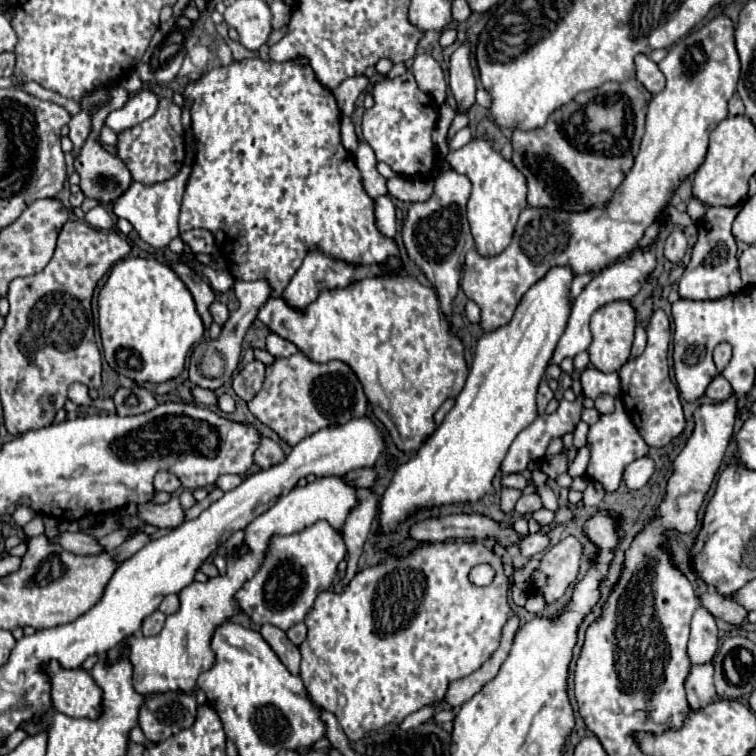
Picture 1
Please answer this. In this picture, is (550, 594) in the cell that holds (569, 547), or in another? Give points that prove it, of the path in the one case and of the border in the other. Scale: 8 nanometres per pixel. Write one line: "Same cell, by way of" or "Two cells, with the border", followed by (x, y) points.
Same cell, by way of (562, 571)

